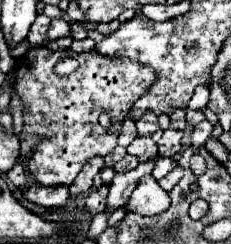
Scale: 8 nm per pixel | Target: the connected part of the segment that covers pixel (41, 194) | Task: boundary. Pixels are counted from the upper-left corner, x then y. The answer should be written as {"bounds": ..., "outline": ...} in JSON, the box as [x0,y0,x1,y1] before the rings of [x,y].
{"bounds":[24,182,70,208],"outline":[[[32,182],[24,194],[26,200],[40,204],[44,208],[56,208],[56,206],[64,206],[64,202],[68,200],[70,192],[68,186],[42,186],[38,182]]]}

